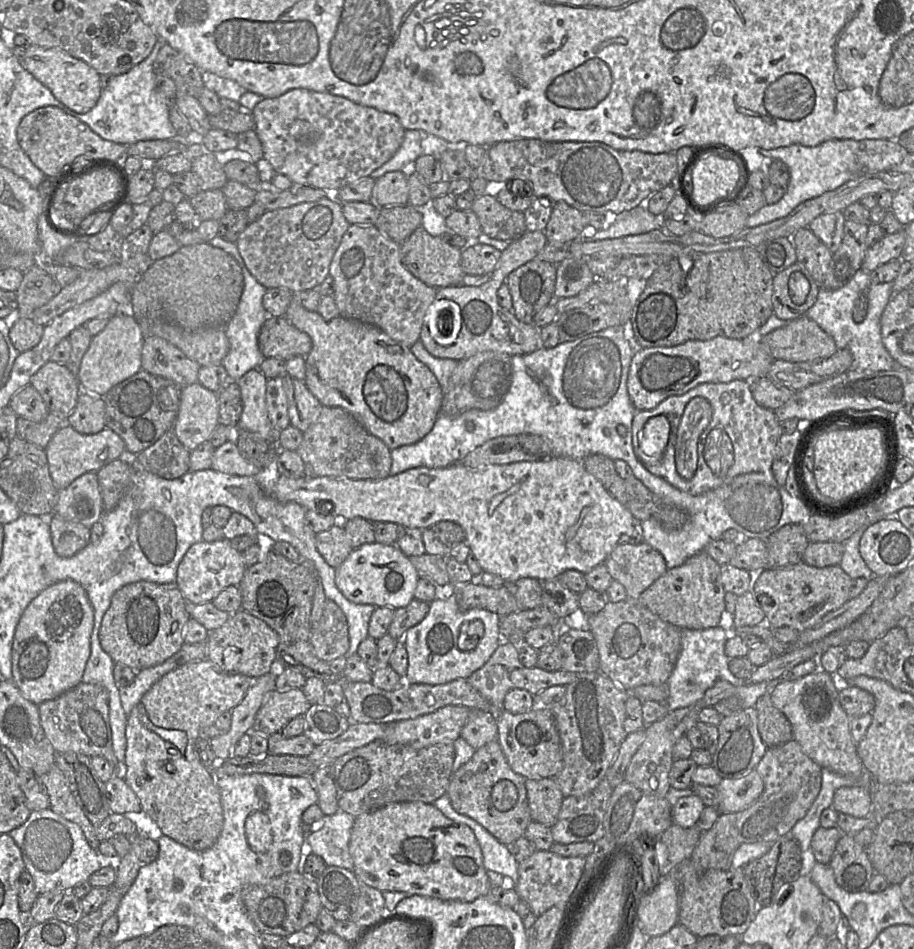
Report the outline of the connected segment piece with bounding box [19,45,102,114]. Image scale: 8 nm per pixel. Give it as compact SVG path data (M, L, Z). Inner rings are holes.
M31 45L19 58L19 62L26 71L46 86L58 101L77 113L89 112L100 98L102 92L100 74L83 60L60 48Z

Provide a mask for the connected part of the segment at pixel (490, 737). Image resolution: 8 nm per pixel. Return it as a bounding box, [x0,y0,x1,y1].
[460,710,497,750]

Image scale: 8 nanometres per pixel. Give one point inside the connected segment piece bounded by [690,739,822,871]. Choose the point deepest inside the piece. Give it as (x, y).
(792, 781)

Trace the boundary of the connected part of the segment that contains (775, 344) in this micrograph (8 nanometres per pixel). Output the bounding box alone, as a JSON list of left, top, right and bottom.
[762,316,838,362]

